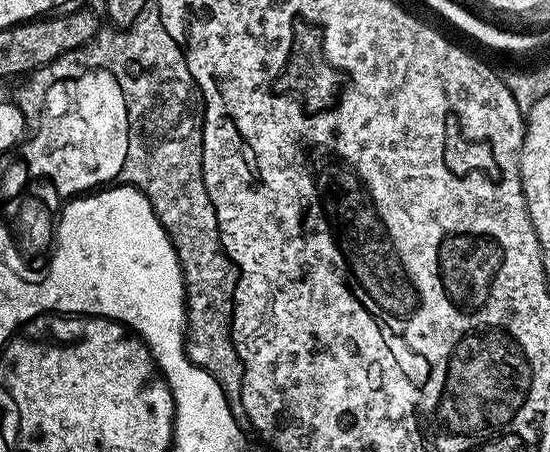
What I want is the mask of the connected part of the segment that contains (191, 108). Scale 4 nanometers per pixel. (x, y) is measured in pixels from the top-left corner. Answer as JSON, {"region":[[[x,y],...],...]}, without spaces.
{"region":[[[131,23],[129,29],[123,30],[102,28],[89,42],[89,53],[93,53],[93,57],[85,57],[85,65],[101,61],[101,69],[115,69],[115,77],[127,99],[127,109],[133,112],[123,121],[123,153],[129,161],[145,161],[143,177],[123,177],[121,163],[107,163],[105,187],[121,181],[134,189],[144,188],[155,213],[165,220],[165,226],[173,234],[172,242],[176,244],[181,274],[185,277],[185,353],[192,365],[207,371],[215,383],[219,383],[237,426],[248,430],[250,423],[241,398],[245,364],[233,346],[233,296],[239,274],[233,260],[221,247],[215,207],[203,183],[203,98],[195,91],[189,69],[185,77],[175,77],[163,73],[159,65],[143,63],[141,49],[137,49],[139,59],[133,57],[129,49],[133,45],[127,45],[125,37],[133,35],[137,29],[139,23]]]}

